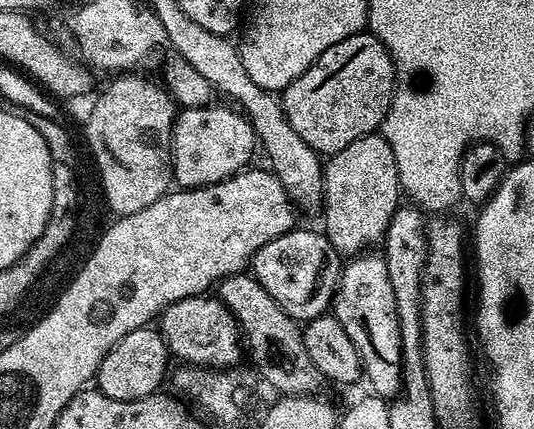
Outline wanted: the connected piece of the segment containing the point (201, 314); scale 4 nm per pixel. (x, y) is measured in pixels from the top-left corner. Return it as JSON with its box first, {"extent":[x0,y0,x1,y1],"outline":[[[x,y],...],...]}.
{"extent":[160,296,244,370],"outline":[[[199,296],[185,298],[176,304],[167,306],[160,315],[160,333],[166,341],[166,346],[179,363],[191,366],[201,366],[212,370],[229,370],[237,367],[237,362],[244,358],[244,339],[242,331],[238,328],[238,322],[232,316],[232,312],[214,296]]]}

